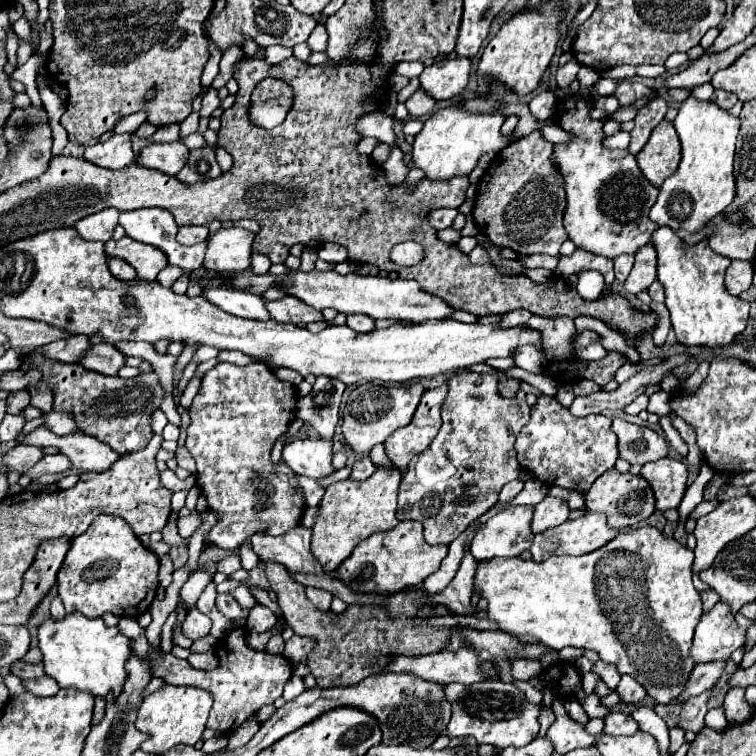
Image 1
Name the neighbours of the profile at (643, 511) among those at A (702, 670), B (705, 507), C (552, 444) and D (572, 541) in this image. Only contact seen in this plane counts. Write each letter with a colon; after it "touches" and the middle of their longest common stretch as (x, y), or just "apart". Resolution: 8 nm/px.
A: apart
B: apart
C: touches (595, 479)
D: touches (605, 517)

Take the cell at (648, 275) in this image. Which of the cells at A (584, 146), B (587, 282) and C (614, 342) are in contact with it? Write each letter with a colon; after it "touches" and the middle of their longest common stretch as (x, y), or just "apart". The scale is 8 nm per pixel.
A: touches (641, 247)
B: apart
C: apart

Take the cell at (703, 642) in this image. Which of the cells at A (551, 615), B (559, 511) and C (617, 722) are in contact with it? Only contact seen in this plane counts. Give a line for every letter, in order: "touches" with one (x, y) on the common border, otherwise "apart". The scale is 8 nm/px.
A: touches (692, 639)
B: apart
C: apart

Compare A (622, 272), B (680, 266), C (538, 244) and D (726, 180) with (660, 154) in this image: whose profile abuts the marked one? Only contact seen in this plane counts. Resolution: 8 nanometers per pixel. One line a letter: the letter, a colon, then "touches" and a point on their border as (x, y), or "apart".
A: apart
B: apart
C: apart
D: touches (681, 154)

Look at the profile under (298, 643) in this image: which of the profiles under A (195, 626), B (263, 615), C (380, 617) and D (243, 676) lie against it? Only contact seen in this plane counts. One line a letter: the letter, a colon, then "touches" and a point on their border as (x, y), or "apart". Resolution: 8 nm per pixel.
A: apart
B: apart
C: touches (311, 637)
D: touches (288, 658)

